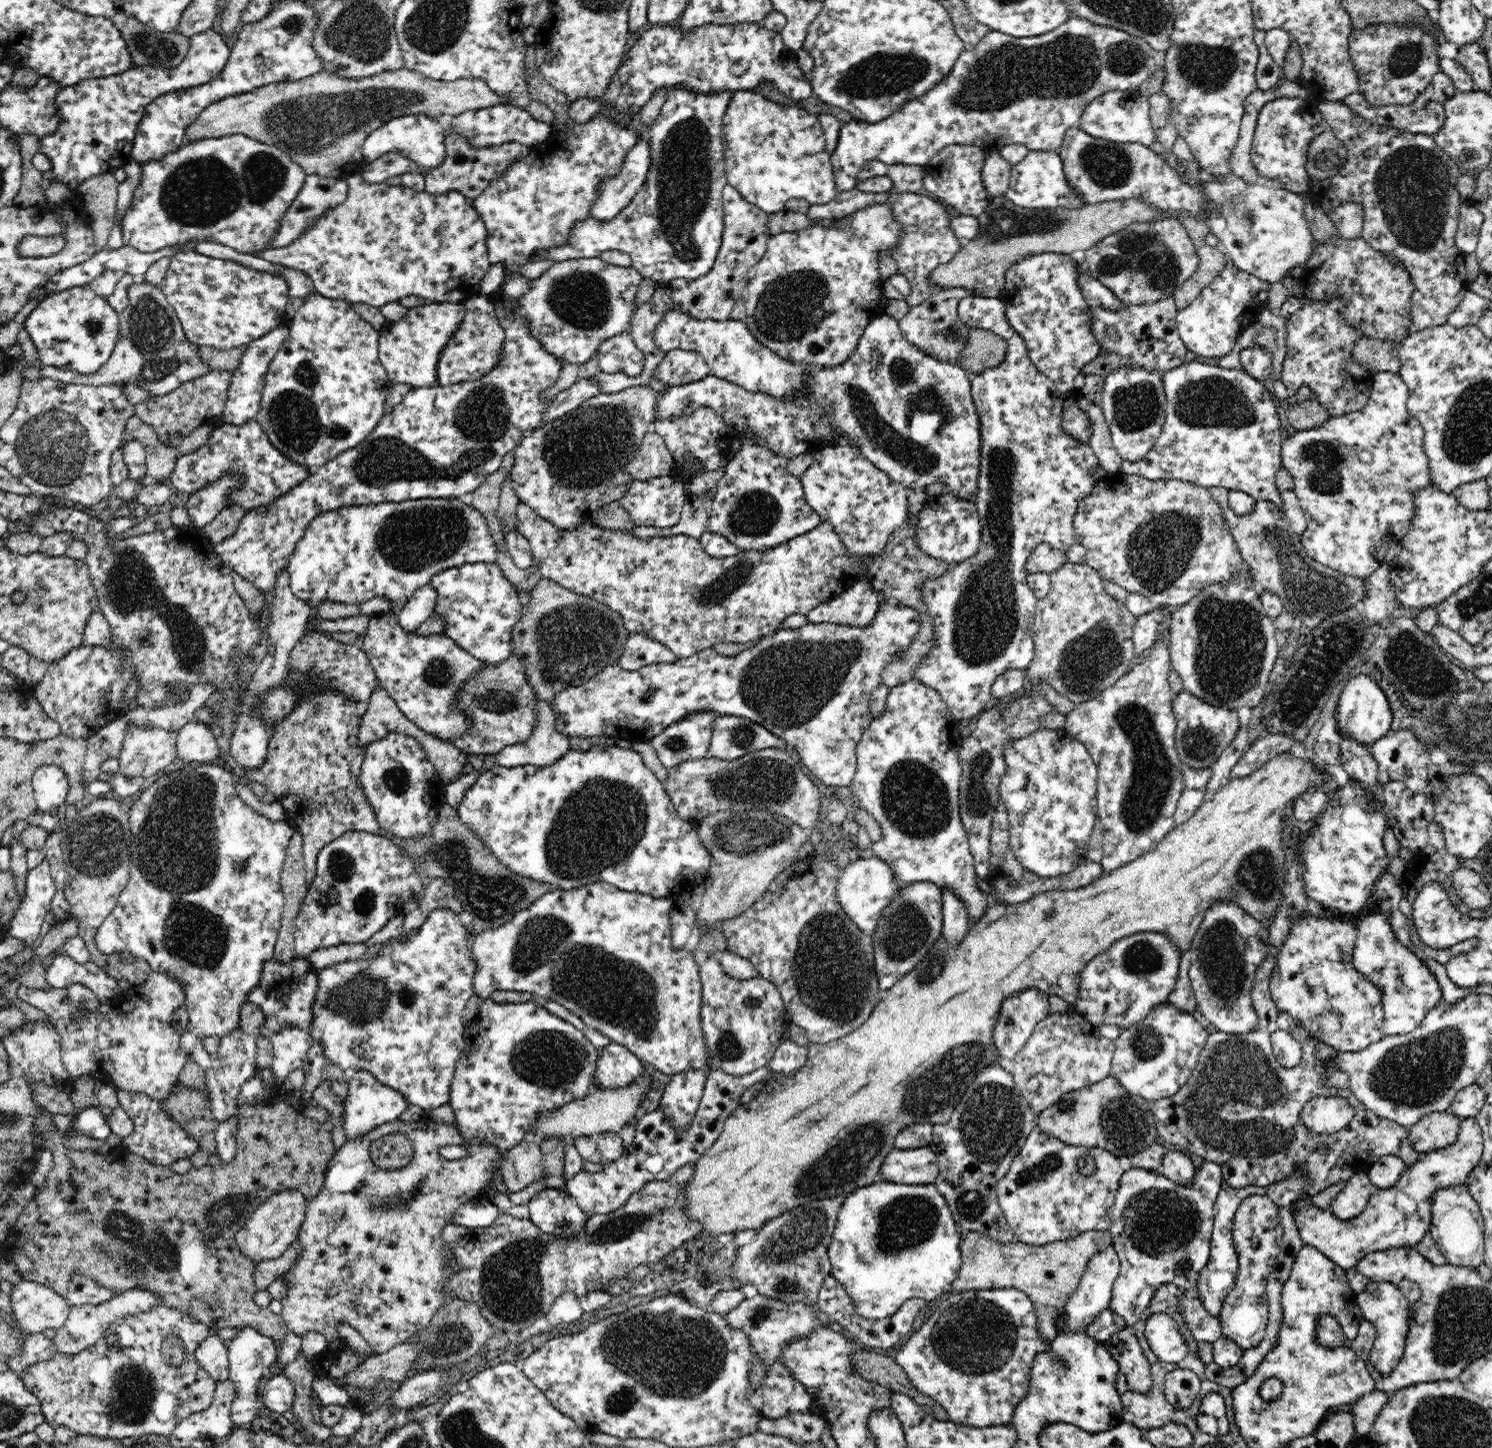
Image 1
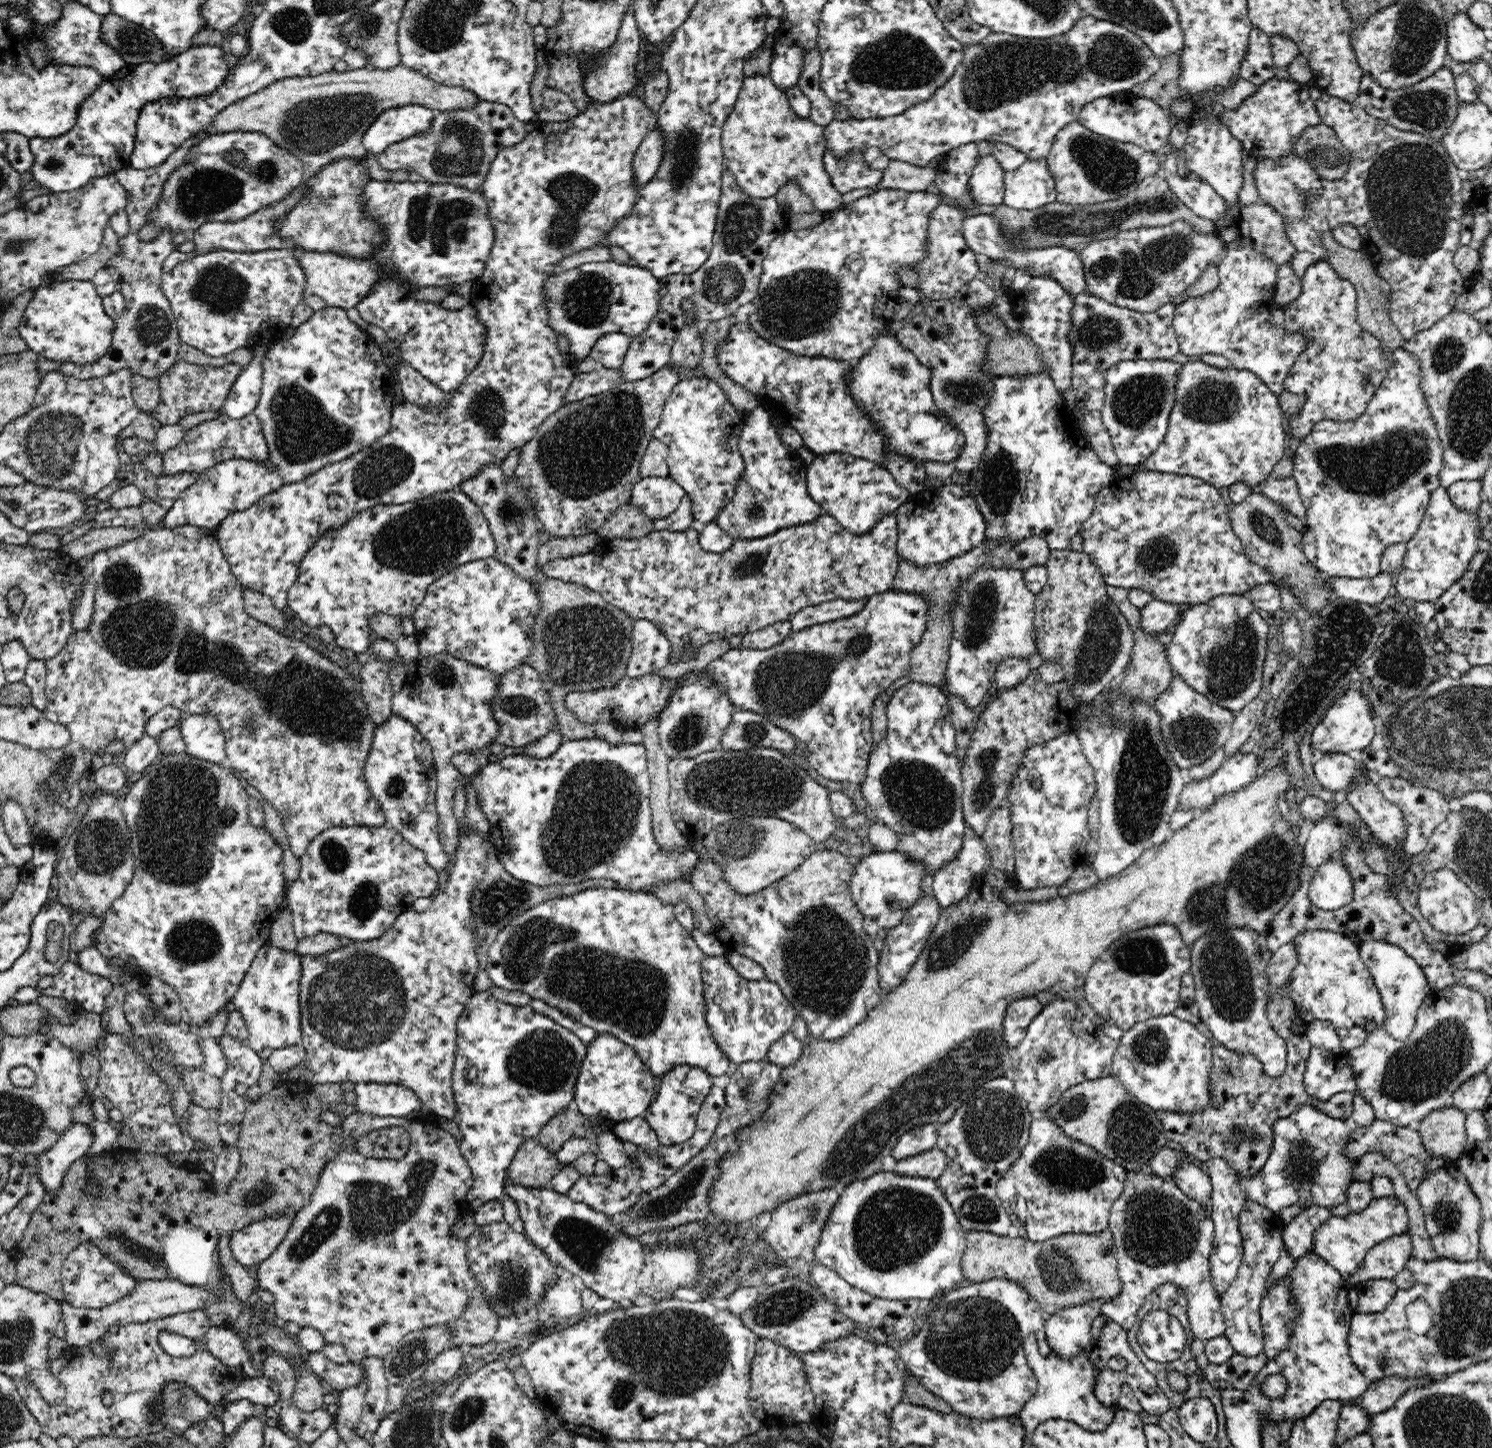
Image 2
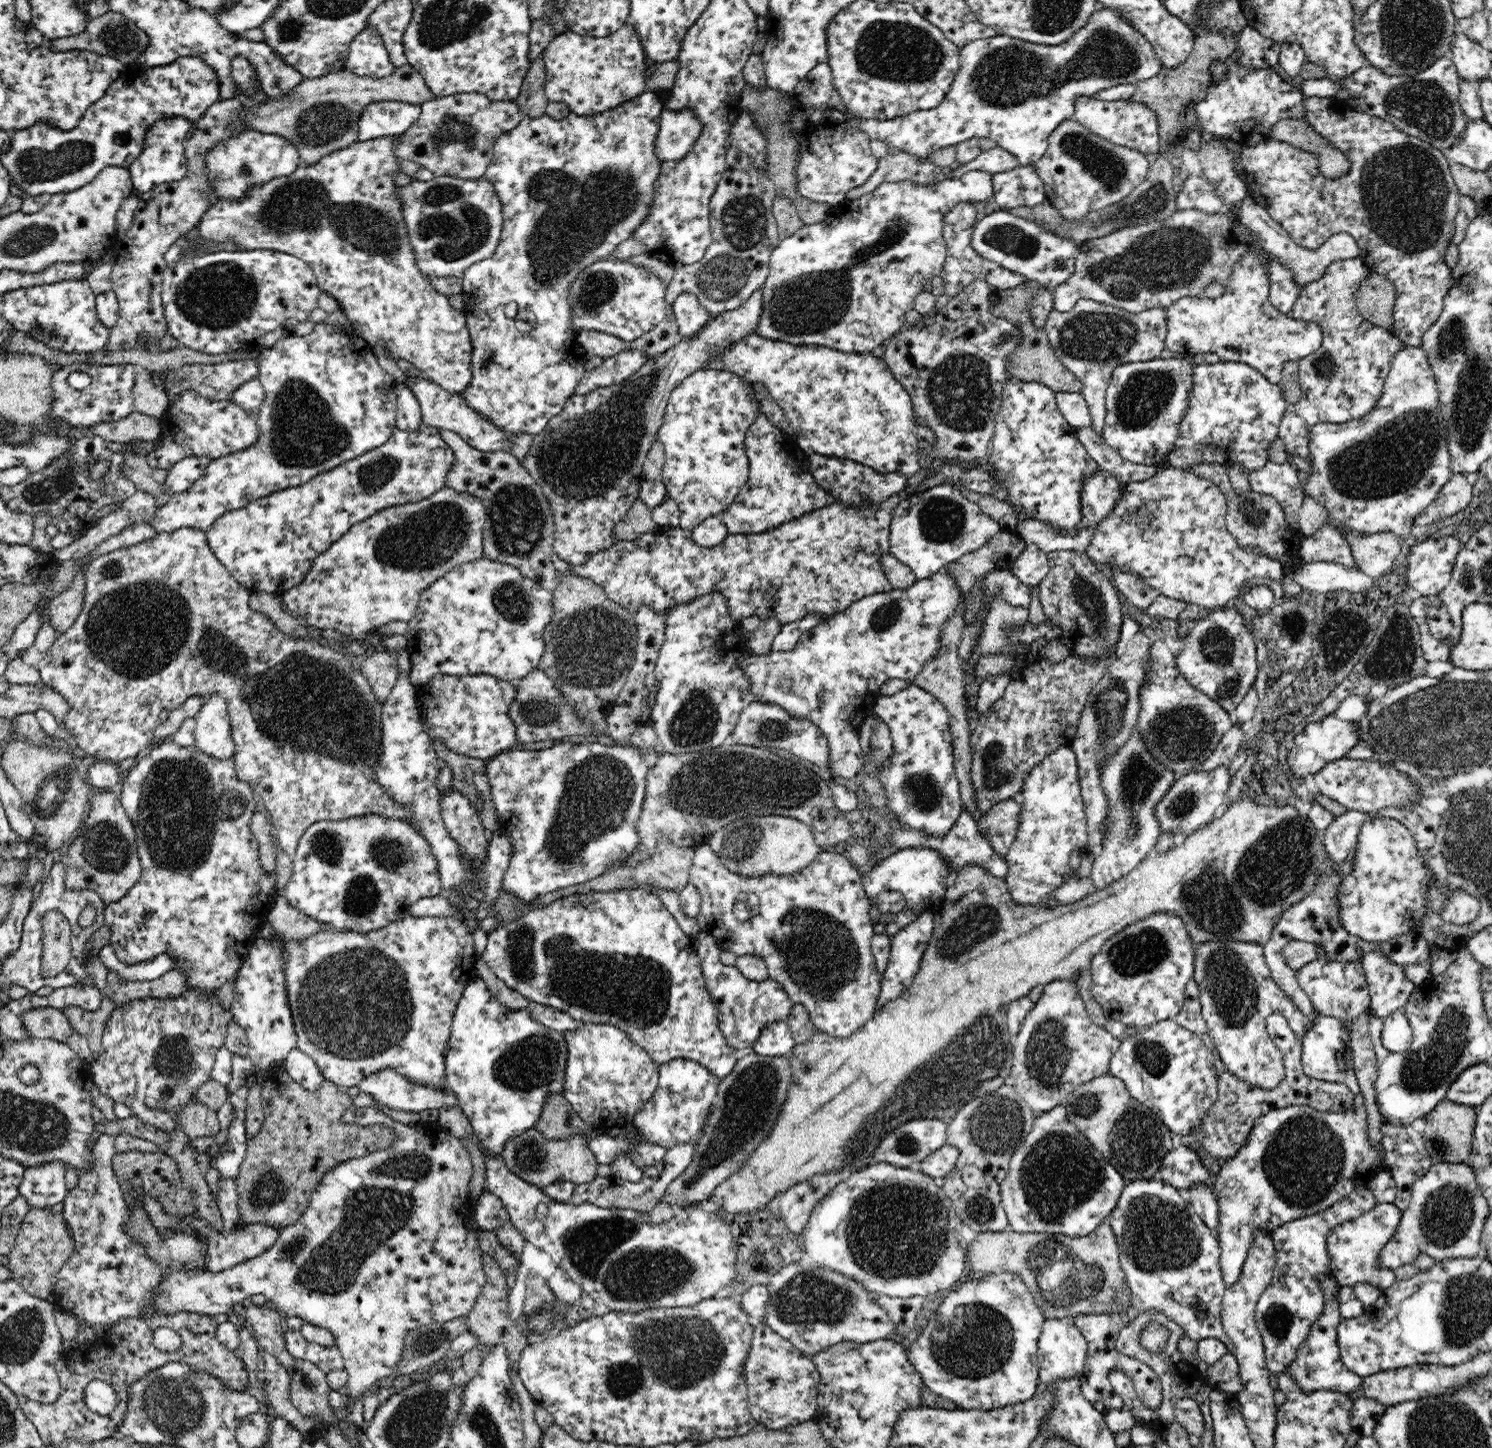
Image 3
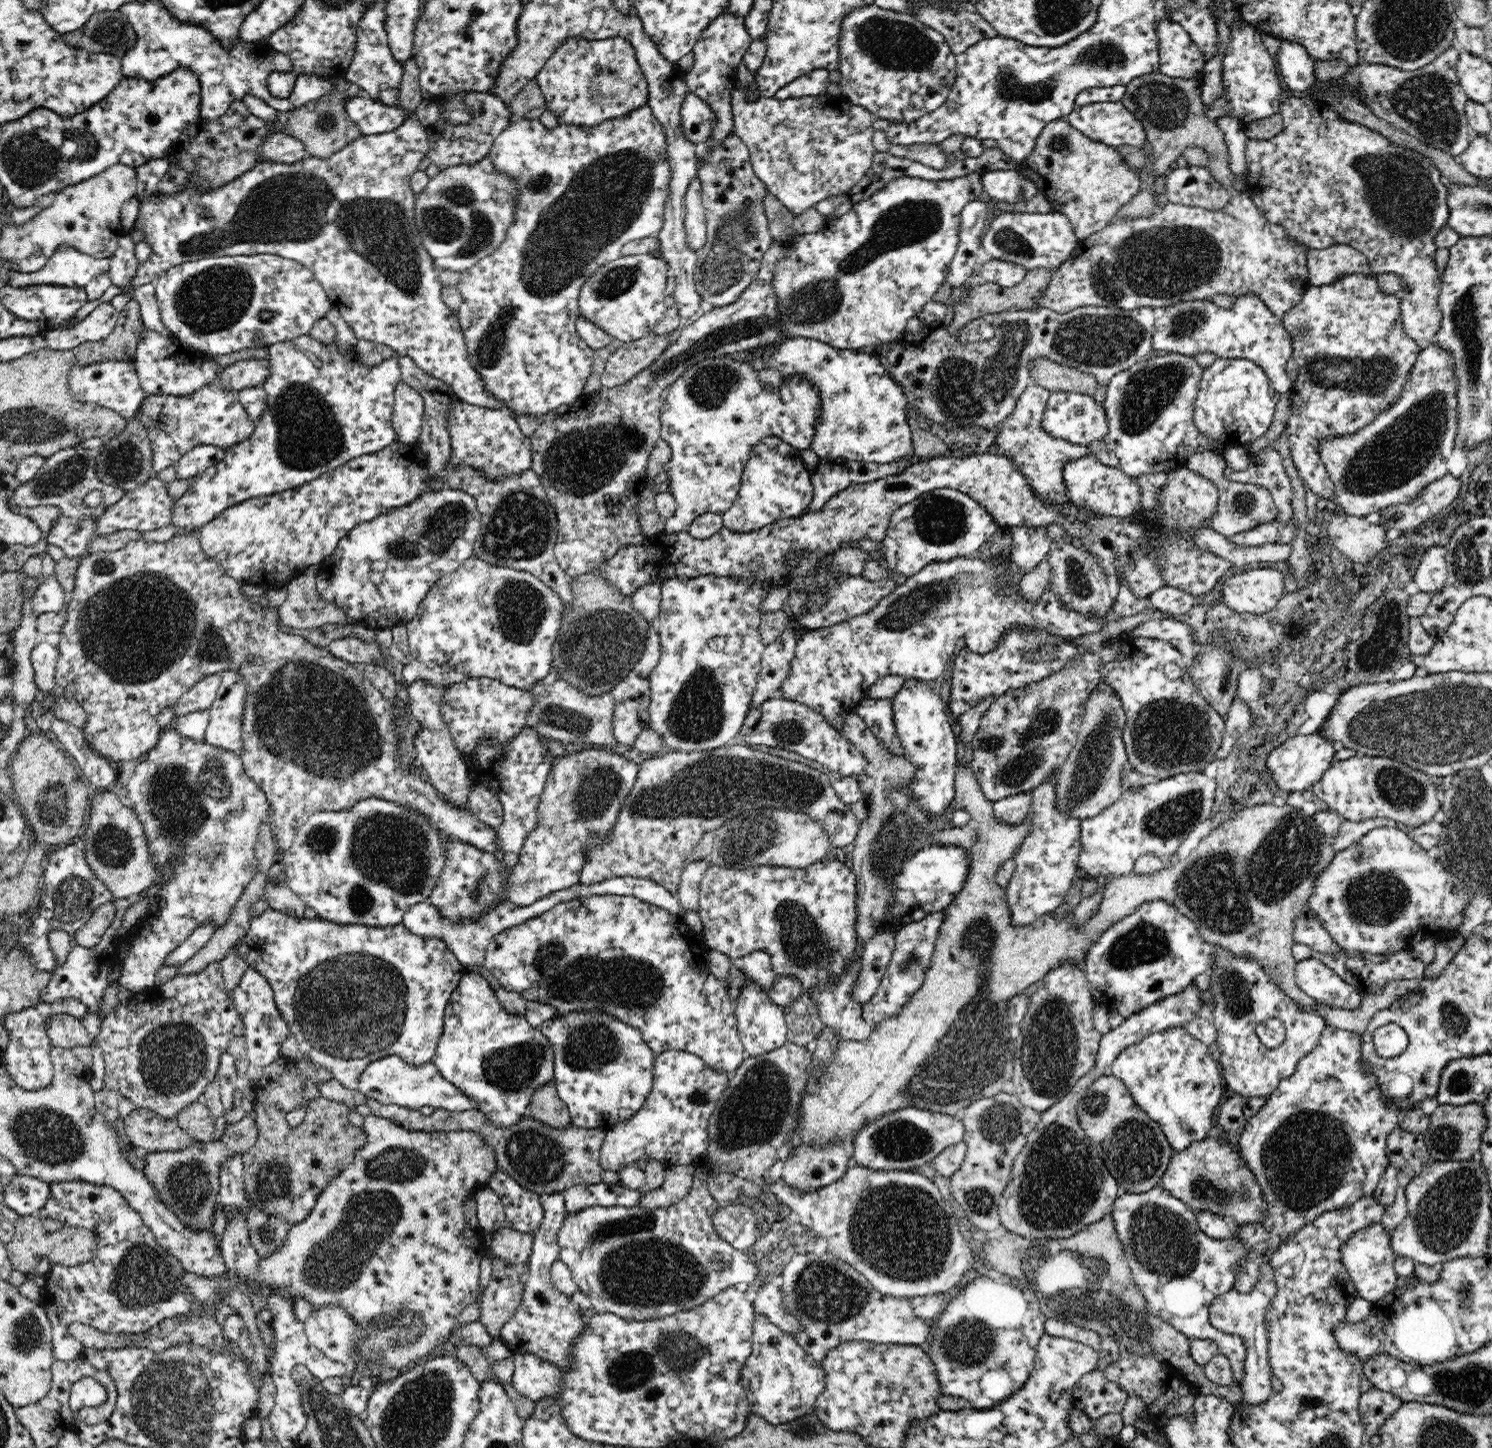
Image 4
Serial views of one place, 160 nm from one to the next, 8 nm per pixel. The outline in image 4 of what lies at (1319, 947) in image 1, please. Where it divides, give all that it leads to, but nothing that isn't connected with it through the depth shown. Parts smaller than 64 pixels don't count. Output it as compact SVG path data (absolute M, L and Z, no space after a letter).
M1307 958L1296 963L1295 981L1304 994L1326 1006L1355 1009L1363 999L1356 987L1343 981L1317 958Z

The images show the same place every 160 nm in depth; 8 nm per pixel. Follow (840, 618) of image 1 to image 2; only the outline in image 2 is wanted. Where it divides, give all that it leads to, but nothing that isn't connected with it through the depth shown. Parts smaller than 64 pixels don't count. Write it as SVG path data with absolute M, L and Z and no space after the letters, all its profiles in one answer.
M836 599L833 601L826 601L814 606L807 606L797 612L790 620L790 635L804 630L809 626L824 624L825 622L832 622L846 616L852 616L856 612L860 612L864 608L866 600L846 601L846 599Z

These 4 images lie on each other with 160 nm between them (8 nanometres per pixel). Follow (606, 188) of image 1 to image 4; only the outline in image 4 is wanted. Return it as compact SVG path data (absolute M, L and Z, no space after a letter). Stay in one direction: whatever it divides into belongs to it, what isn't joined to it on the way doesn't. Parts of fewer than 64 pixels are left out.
M692 93L684 99L680 114L684 134L696 146L703 145L718 124L718 113L713 106Z

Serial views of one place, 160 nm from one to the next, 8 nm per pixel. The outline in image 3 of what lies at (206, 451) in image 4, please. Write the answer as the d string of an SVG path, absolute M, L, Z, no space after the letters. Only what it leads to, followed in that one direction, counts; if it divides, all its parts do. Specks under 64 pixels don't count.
M186 456L173 464L166 480L161 486L163 490L175 493L184 492L202 476L204 469L212 462L209 456Z

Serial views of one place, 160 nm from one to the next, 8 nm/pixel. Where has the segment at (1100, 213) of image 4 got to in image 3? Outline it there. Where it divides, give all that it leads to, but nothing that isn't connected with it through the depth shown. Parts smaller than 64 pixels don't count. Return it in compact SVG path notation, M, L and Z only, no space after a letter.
M1064 120L1048 136L1048 146L1034 164L1044 183L1046 198L1072 224L1126 198L1148 174L1148 160L1140 151L1118 146L1072 120Z

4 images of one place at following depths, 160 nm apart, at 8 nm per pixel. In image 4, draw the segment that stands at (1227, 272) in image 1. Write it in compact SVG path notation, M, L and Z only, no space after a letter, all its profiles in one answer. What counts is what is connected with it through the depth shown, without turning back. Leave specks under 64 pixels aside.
M1240 296L1236 304L1229 309L1224 309L1209 300L1178 302L1167 306L1158 311L1153 331L1152 350L1164 350L1164 352L1186 356L1213 352L1217 357L1225 359L1246 358L1265 370L1272 388L1275 388L1279 394L1290 393L1293 388L1293 381L1285 371L1286 364L1291 362L1292 337L1284 329L1283 320L1274 315L1256 296Z

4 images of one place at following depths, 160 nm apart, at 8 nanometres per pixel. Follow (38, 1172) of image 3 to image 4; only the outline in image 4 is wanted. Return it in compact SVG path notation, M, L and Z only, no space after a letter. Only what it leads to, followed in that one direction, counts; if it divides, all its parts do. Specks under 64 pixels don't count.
M15 1176L2 1192L3 1203L19 1215L34 1215L50 1194L50 1183L38 1178Z

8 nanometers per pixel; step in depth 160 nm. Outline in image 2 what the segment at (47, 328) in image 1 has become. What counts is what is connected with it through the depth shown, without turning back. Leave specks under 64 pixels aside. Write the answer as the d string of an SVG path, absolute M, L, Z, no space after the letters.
M51 281L34 290L36 293L22 314L20 333L30 351L43 354L48 360L62 363L88 364L96 362L108 352L115 330L115 322L104 311L102 297L97 294L92 281Z

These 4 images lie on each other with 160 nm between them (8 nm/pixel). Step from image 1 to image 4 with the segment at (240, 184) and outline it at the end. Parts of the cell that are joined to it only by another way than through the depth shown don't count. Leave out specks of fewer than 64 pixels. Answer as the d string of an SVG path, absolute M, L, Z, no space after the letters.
M274 133L265 138L260 152L260 160L276 160L278 162L298 162L307 157L307 149L301 140L284 133Z

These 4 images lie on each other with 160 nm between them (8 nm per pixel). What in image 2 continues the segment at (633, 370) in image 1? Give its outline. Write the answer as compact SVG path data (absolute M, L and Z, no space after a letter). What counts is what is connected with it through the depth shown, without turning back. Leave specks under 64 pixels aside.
M604 334L600 339L596 339L596 344L590 348L589 355L600 362L601 367L621 368L632 339L624 334Z

